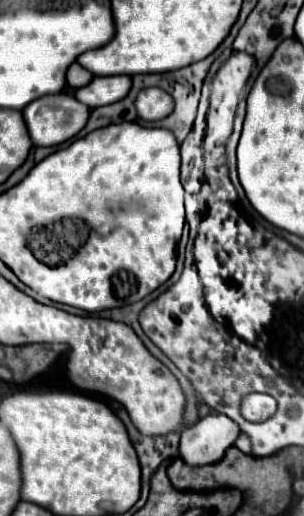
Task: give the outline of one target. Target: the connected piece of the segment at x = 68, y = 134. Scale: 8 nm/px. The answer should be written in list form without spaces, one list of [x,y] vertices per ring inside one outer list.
[[[57,93],[39,97],[27,105],[23,119],[35,147],[53,147],[69,141],[85,127],[89,107],[75,101],[73,95]]]

